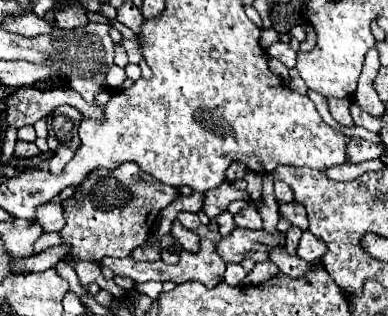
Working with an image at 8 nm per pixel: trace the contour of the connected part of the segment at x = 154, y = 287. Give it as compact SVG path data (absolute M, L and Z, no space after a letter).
M150 281L148 284L138 284L136 290L144 292L144 294L150 294L150 298L156 300L160 296L160 292L163 291L163 284L162 282Z

